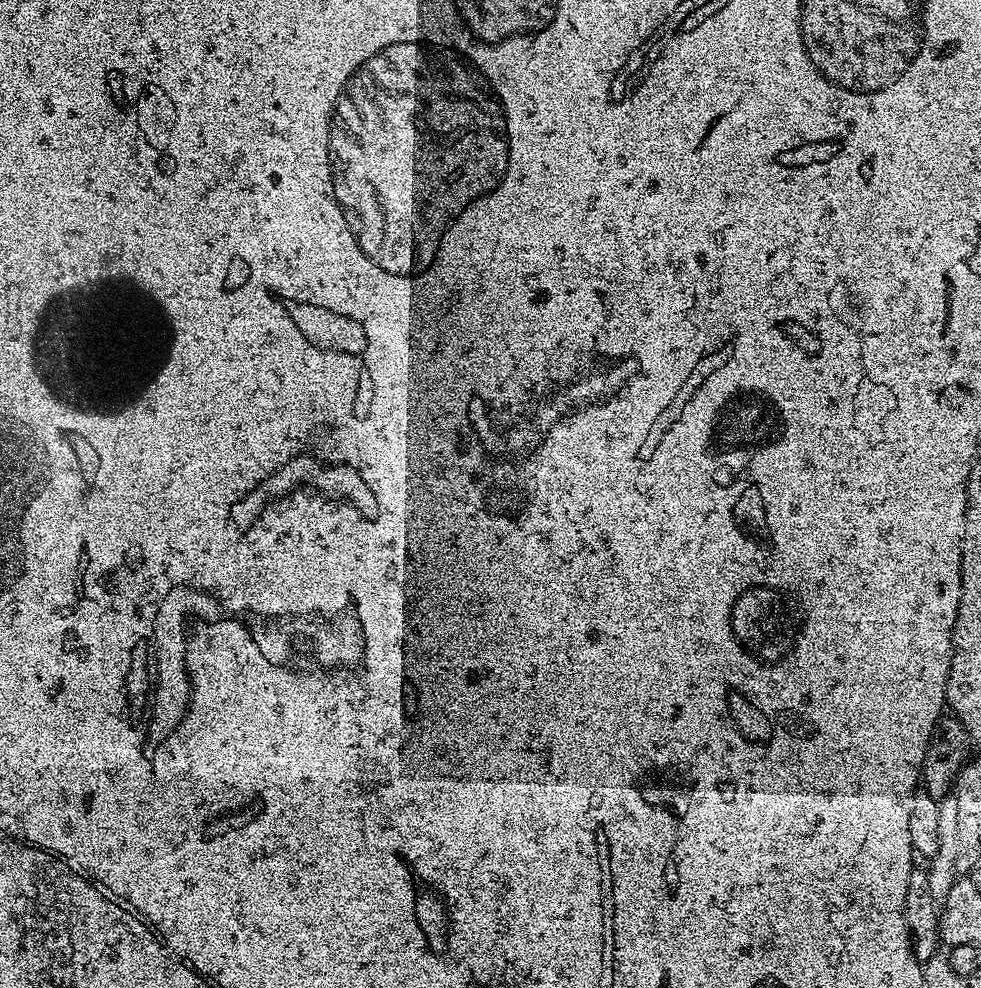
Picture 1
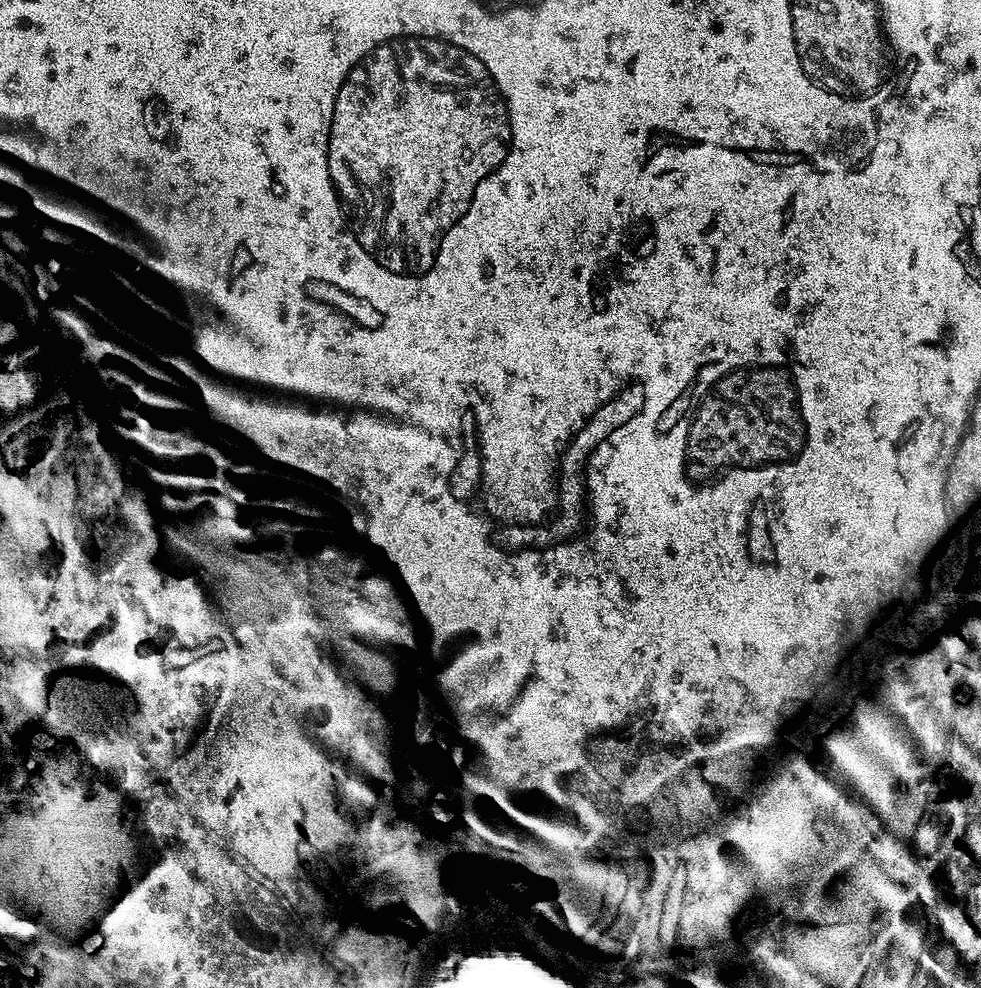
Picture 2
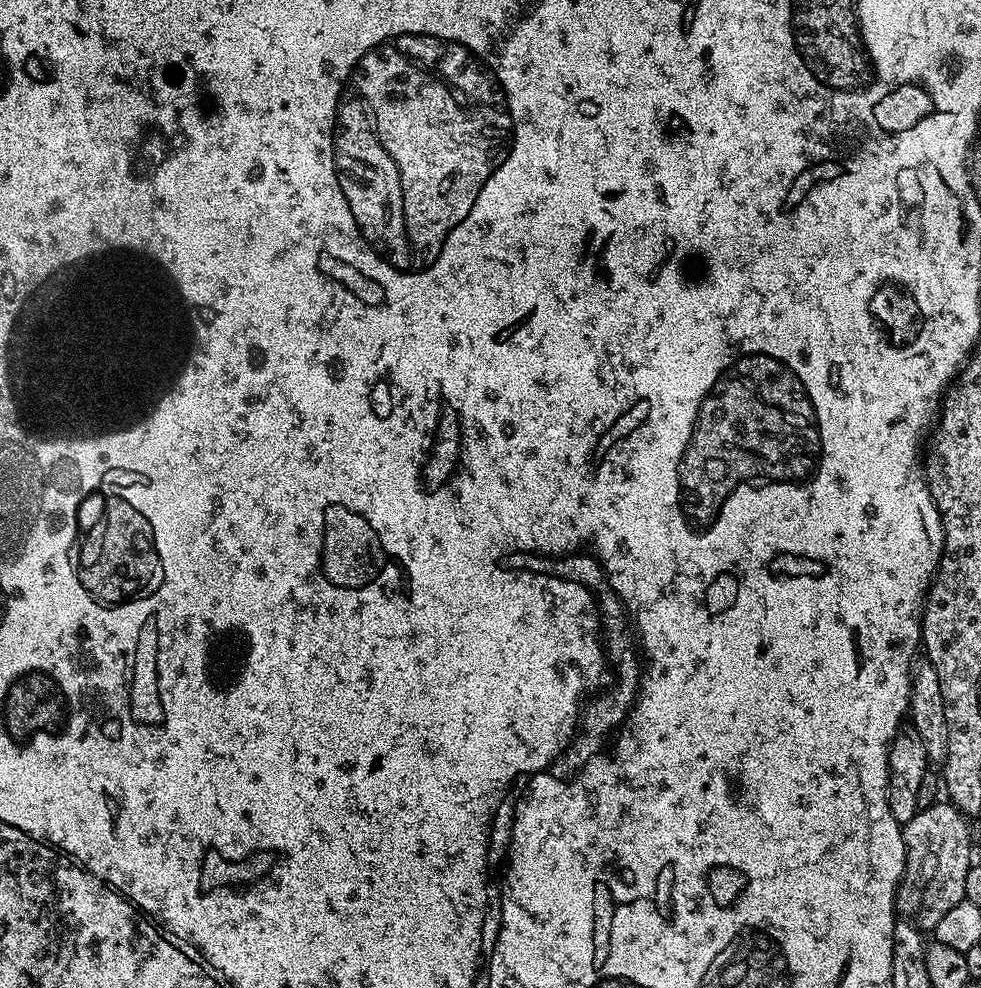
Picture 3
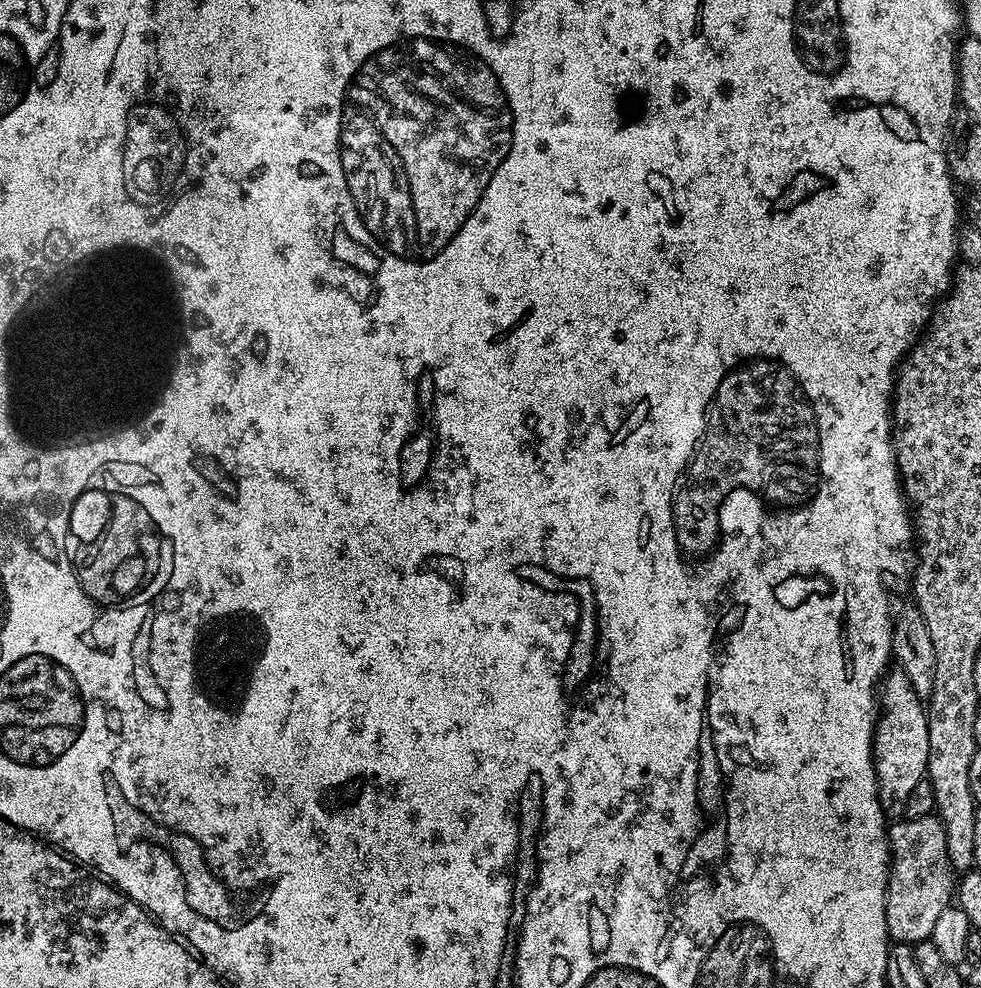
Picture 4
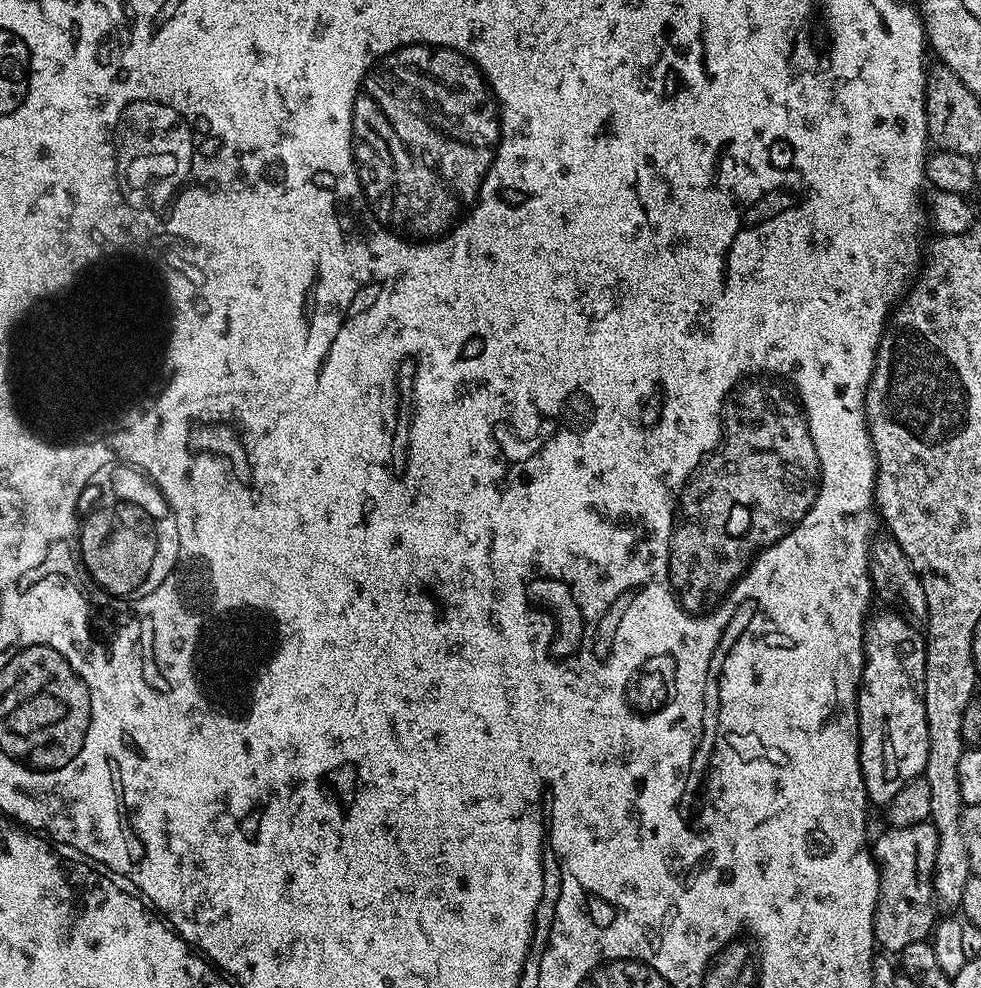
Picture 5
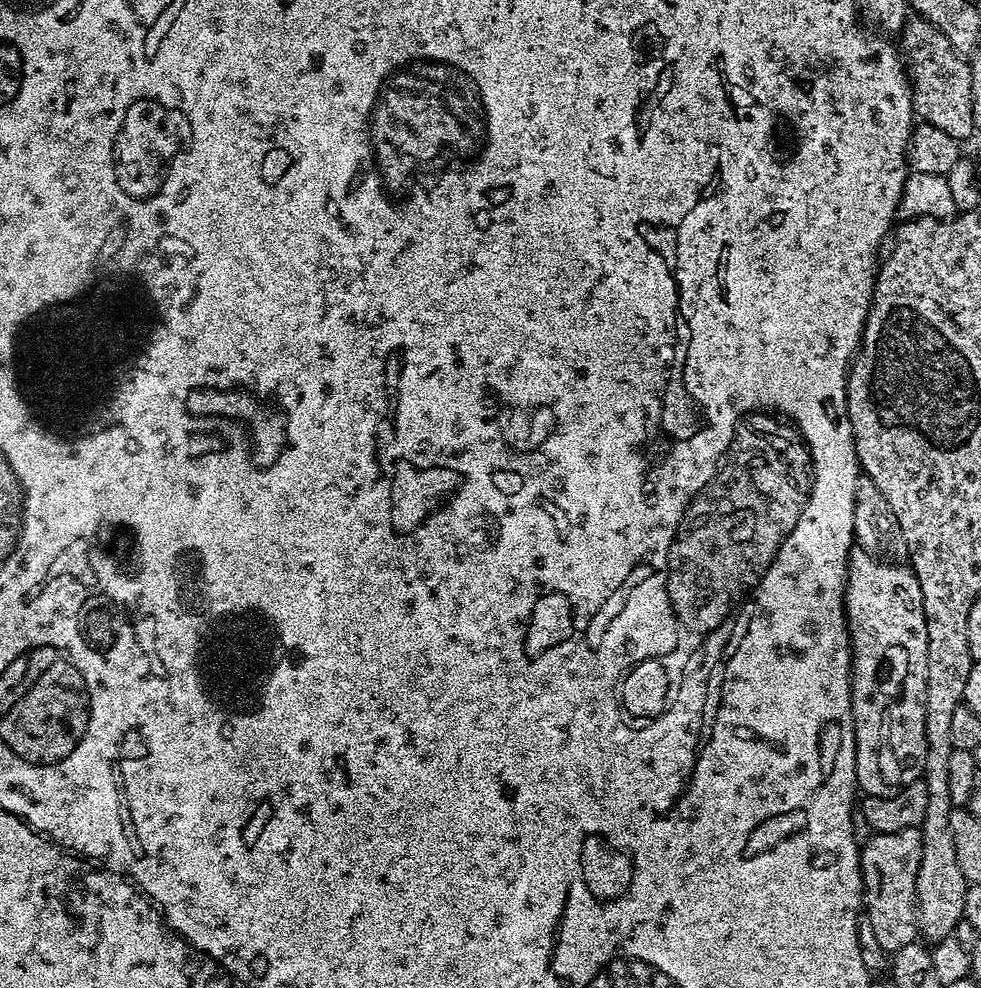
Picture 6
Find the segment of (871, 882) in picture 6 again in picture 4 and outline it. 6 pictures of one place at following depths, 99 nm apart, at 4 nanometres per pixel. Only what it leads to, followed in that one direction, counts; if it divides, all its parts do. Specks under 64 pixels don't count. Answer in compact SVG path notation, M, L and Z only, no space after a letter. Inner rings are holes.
M939 816L900 818L893 824L896 825L888 828L890 867L886 926L895 943L915 946L931 937L942 910L953 903L954 869L946 854L946 830Z

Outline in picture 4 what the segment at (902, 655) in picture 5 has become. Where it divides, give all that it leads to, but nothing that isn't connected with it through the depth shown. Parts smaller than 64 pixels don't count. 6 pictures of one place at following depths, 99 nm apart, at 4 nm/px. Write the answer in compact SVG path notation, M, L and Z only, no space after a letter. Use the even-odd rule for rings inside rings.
M901 670L889 671L878 685L878 715L876 728L872 732L872 761L876 771L876 781L880 787L880 805L884 807L885 817L896 818L905 811L910 792L920 780L925 779L929 754L930 734L928 733L928 714L925 705L914 692L914 687L904 672Z

